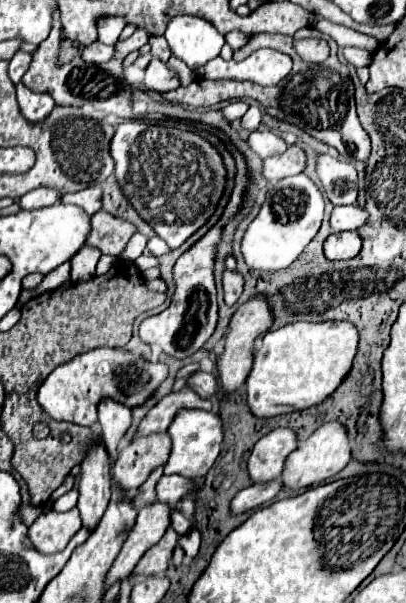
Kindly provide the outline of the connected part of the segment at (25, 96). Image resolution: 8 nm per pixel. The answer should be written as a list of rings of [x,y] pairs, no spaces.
[[[21,82],[17,84],[17,102],[19,102],[21,114],[29,122],[43,122],[51,114],[51,110],[55,108],[55,102],[53,102],[53,98],[49,94],[31,92]]]

